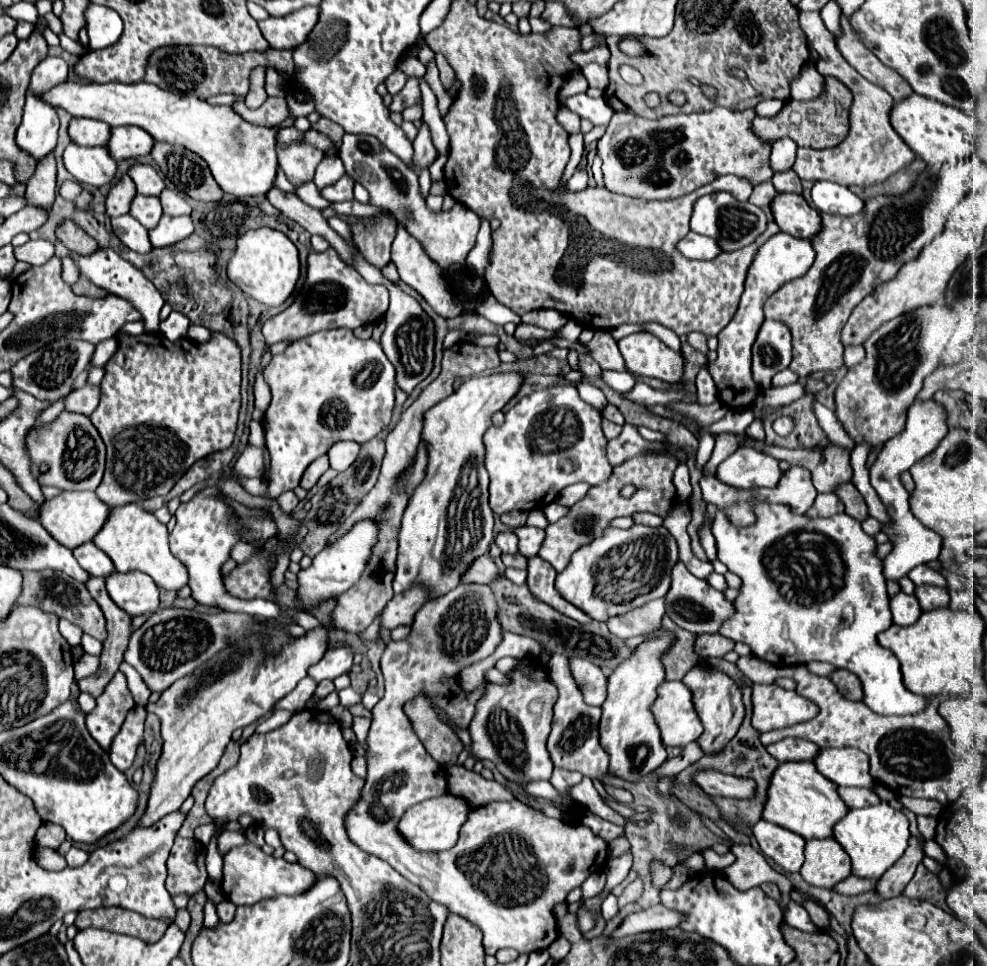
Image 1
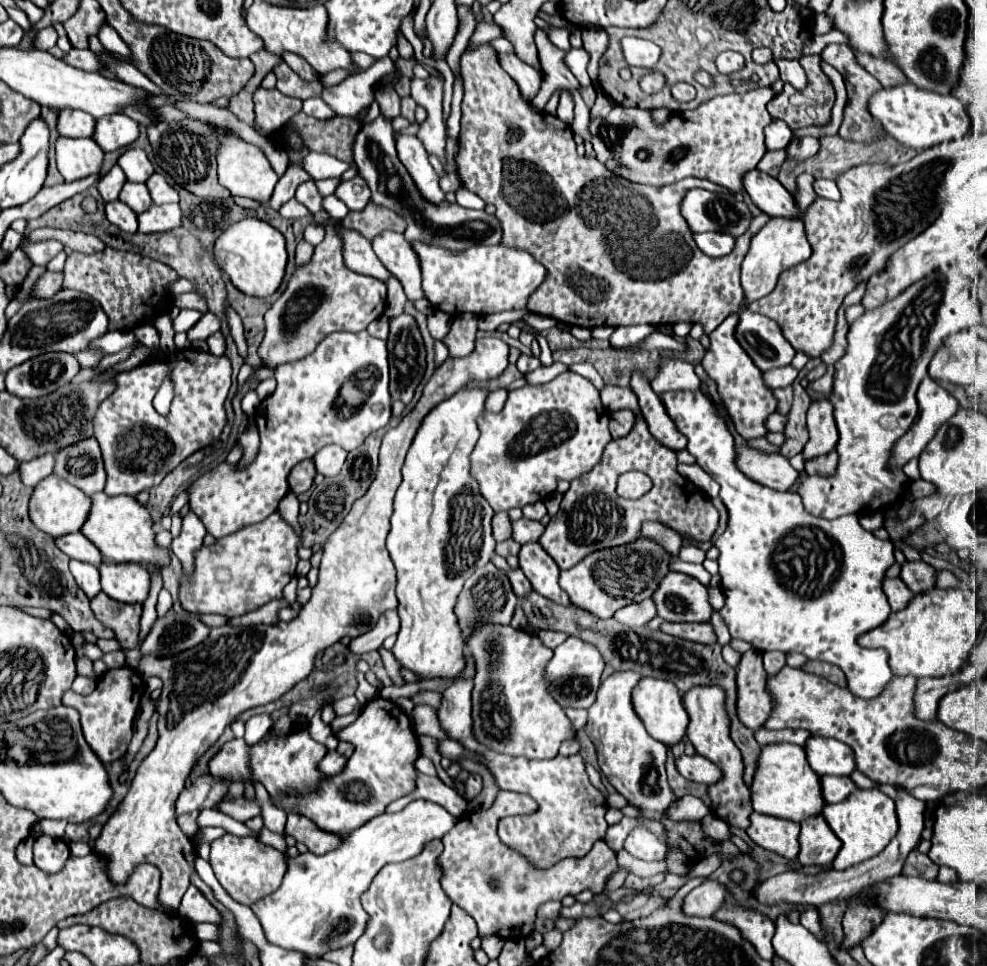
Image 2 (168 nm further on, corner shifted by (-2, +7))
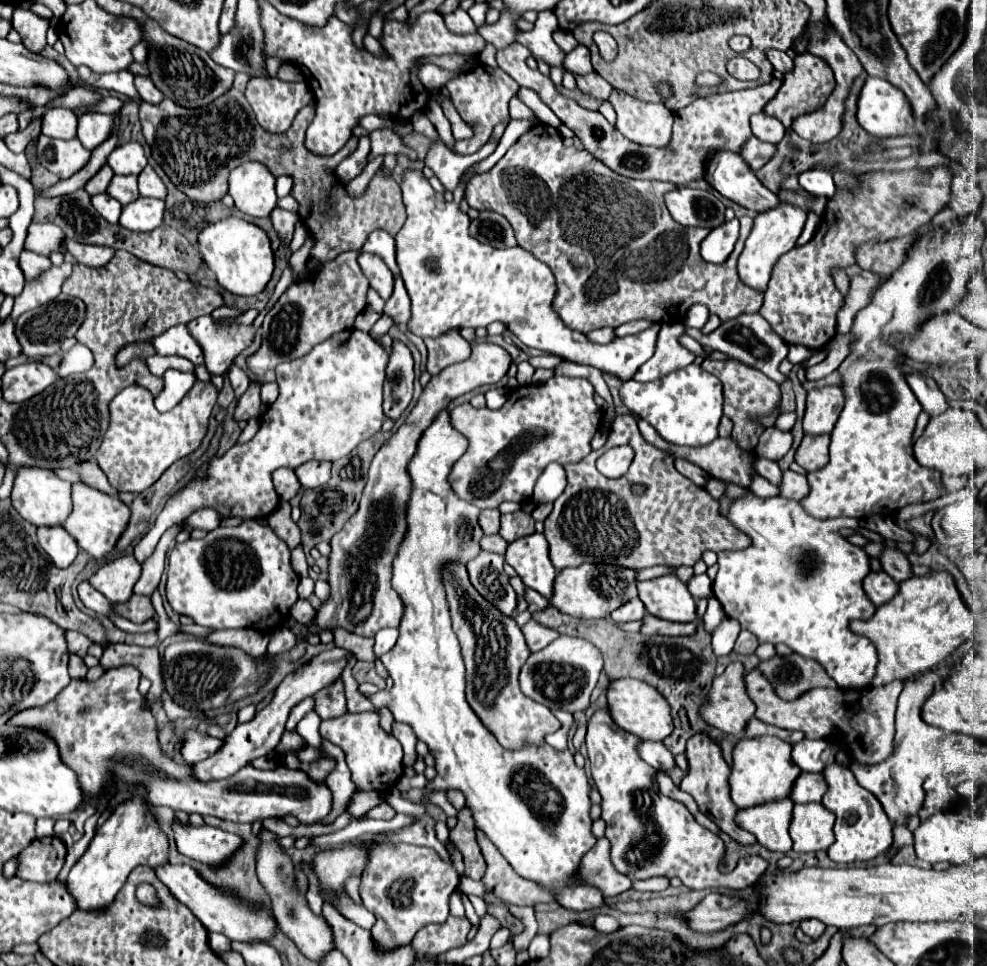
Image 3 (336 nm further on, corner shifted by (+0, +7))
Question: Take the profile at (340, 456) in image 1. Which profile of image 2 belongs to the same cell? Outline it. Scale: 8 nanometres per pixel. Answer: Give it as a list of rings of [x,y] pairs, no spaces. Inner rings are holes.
[[[328,445],[324,449],[320,449],[312,461],[314,461],[314,467],[316,467],[316,473],[324,475],[324,477],[334,477],[340,473],[344,461],[346,461],[346,451],[340,449],[338,445]]]

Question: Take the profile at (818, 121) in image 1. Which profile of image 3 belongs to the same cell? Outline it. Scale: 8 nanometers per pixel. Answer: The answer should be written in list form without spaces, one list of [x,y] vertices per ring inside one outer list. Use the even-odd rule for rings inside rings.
[[[800,53],[796,59],[794,59],[794,69],[790,73],[784,75],[784,81],[782,81],[782,87],[780,91],[776,93],[776,97],[772,101],[766,103],[764,107],[764,113],[770,115],[770,117],[776,117],[782,121],[782,125],[786,129],[792,127],[792,121],[804,113],[812,113],[820,107],[824,107],[824,103],[828,101],[830,93],[834,91],[834,73],[830,69],[828,63],[824,63],[824,59],[812,55],[812,53]]]

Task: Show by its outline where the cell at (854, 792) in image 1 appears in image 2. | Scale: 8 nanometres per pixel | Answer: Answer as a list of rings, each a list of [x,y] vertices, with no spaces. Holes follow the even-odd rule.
[[[820,777],[820,785],[822,785],[822,799],[826,803],[844,801],[856,789],[850,777]]]

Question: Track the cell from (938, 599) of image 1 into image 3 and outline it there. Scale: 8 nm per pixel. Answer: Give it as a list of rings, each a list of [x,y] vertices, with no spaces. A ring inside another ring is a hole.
[[[886,547],[884,553],[882,553],[882,557],[880,557],[880,561],[882,561],[882,569],[884,569],[892,579],[896,579],[898,583],[900,583],[900,581],[906,581],[906,579],[910,579],[910,577],[914,575],[914,573],[912,573],[912,565],[910,565],[908,557],[906,557],[902,551],[896,551],[896,549]]]

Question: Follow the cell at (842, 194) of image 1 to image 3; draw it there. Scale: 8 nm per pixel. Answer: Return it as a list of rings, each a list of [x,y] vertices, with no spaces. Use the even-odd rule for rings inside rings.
[[[822,169],[802,173],[798,177],[798,183],[802,189],[806,189],[808,193],[812,193],[816,197],[832,197],[832,193],[836,191],[834,181],[832,181],[832,173],[822,171]]]

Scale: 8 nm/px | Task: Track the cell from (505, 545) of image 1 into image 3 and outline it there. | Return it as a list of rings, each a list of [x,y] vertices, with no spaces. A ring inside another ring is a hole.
[[[486,509],[480,513],[480,525],[486,535],[496,535],[500,531],[500,511],[498,509]]]

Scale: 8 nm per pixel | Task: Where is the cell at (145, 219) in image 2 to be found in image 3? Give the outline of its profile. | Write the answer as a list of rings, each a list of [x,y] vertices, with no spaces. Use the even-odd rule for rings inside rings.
[[[138,197],[134,203],[122,209],[122,217],[120,217],[120,225],[138,233],[152,231],[162,223],[164,223],[164,201],[160,199]]]

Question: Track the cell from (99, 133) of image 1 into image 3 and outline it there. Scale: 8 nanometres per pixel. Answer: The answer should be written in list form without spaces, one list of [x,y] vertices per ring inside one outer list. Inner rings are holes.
[[[50,109],[42,121],[42,133],[54,139],[72,139],[76,137],[78,115],[66,109]]]

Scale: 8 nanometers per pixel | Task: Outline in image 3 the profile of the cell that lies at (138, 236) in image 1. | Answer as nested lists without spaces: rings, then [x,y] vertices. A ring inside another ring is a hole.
[[[102,193],[102,195],[92,197],[92,205],[94,205],[94,209],[96,209],[108,223],[118,225],[120,213],[122,213],[122,205],[120,205],[116,199],[112,199],[112,197],[108,197],[106,193]]]

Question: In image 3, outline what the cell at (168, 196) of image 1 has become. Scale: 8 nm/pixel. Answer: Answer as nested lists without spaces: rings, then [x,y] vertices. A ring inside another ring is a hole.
[[[150,165],[138,175],[138,191],[142,197],[154,197],[154,199],[166,199],[168,195],[166,185]]]

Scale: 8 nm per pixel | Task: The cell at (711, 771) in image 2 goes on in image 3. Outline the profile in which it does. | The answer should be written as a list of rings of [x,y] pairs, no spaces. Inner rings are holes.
[[[642,741],[640,743],[640,757],[644,757],[644,761],[648,761],[648,765],[656,767],[658,771],[668,771],[668,769],[676,767],[674,755],[662,743]]]

